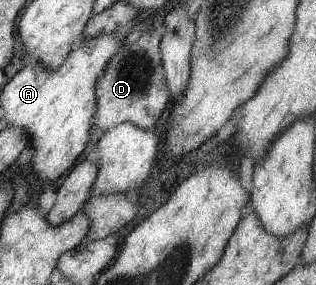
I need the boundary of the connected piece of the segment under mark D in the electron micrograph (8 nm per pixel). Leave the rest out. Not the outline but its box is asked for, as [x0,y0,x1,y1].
[93,29,171,132]

